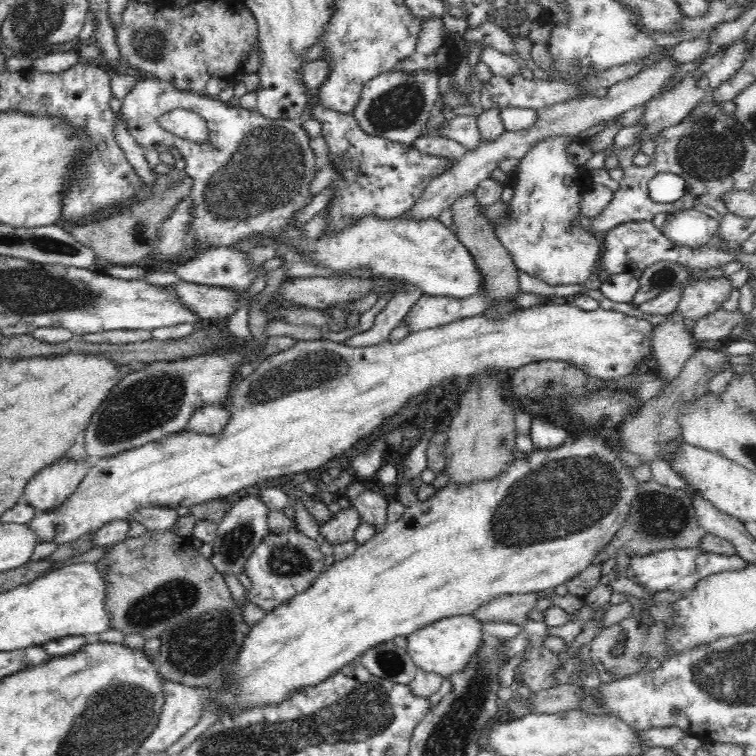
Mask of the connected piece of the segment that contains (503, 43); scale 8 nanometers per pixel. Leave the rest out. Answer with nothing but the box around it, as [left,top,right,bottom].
[461,20,515,55]

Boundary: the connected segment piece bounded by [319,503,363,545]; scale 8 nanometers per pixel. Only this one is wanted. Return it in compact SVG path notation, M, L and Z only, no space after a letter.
M351 503L346 504L344 508L333 513L331 520L320 526L319 538L321 541L327 540L333 545L348 542L354 539L356 528L362 521L356 507L352 506Z

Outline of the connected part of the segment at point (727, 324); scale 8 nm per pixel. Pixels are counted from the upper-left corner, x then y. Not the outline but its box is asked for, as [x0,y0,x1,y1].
[691,310,754,341]

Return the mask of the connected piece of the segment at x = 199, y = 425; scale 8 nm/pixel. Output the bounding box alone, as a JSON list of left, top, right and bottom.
[188,403,228,435]

